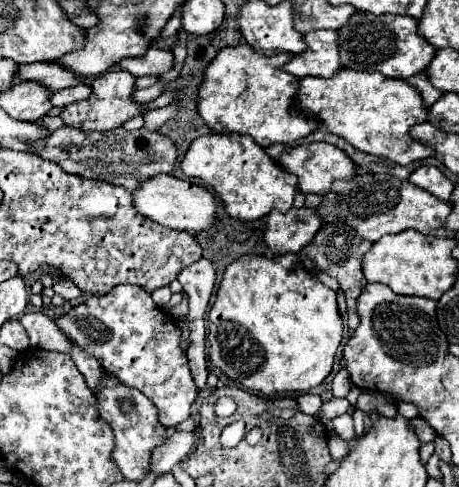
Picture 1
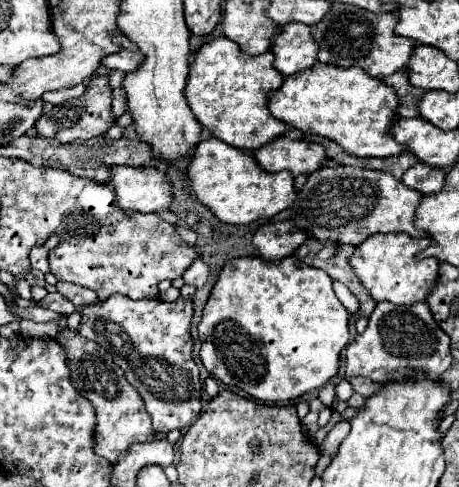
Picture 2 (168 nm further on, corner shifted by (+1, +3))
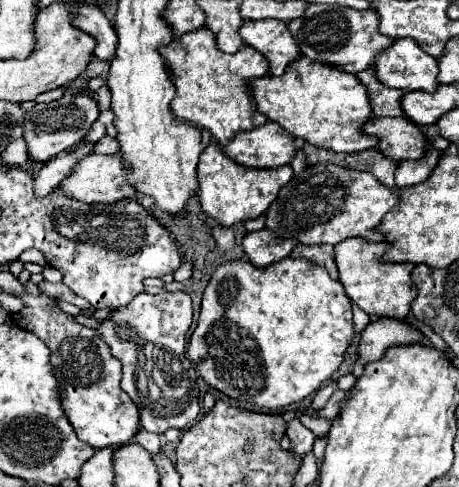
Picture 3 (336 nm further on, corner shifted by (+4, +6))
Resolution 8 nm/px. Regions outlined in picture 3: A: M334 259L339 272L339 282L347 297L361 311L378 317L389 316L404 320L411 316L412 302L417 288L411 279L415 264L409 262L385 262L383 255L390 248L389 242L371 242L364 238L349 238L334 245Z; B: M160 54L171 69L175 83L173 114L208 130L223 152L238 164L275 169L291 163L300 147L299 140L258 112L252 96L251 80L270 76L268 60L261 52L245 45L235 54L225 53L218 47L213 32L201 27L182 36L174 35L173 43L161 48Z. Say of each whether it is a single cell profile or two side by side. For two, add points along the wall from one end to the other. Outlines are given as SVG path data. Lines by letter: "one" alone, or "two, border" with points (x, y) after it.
A: one
B: two, border (270, 121), (266, 121), (251, 129), (240, 131), (225, 145), (221, 146)

